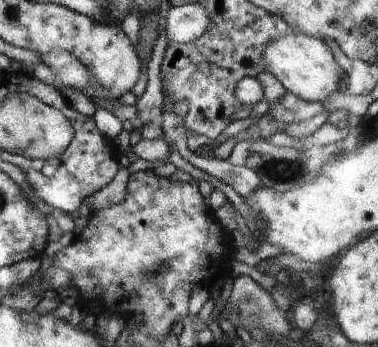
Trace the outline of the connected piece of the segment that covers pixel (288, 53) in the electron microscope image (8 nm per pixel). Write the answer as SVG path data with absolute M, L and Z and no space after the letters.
M291 32L284 38L276 38L270 46L266 46L264 55L267 56L264 58L267 70L274 74L286 91L306 102L322 103L334 92L339 92L343 69L338 65L330 46L319 38Z

